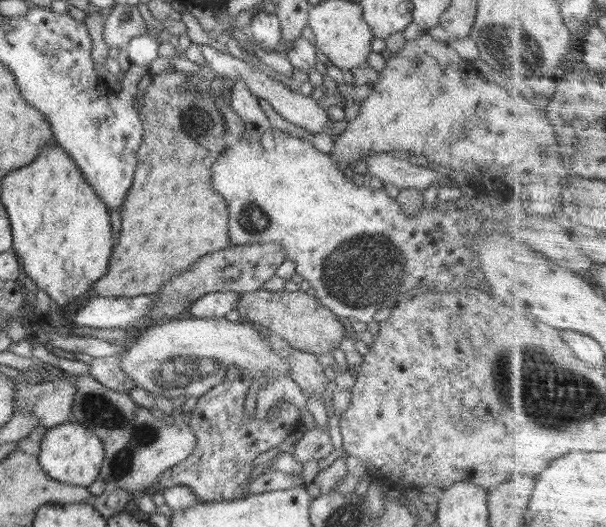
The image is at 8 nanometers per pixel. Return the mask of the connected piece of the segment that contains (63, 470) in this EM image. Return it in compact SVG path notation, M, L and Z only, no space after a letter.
M68 421L48 428L40 441L39 464L57 482L87 487L99 479L105 449L101 439L82 424Z

